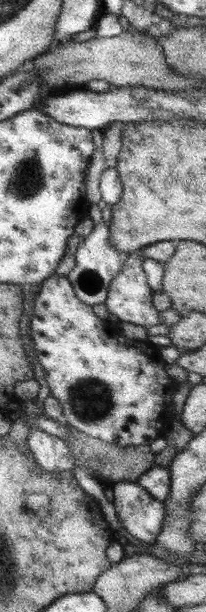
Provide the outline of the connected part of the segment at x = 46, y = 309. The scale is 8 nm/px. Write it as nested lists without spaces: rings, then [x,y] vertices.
[[[50,275],[46,280],[40,283],[40,292],[35,296],[34,312],[30,318],[29,328],[32,330],[32,341],[34,341],[34,348],[36,355],[42,368],[44,369],[44,376],[50,388],[50,395],[58,399],[62,403],[62,413],[66,417],[66,424],[74,427],[74,429],[86,434],[88,437],[97,438],[104,442],[118,446],[142,446],[150,445],[153,440],[165,436],[173,421],[173,414],[168,412],[168,408],[175,399],[175,392],[178,382],[172,379],[166,371],[165,361],[158,357],[158,355],[150,350],[145,342],[139,340],[130,340],[121,334],[117,324],[99,318],[92,310],[92,305],[82,302],[74,293],[72,283],[64,275]]]

